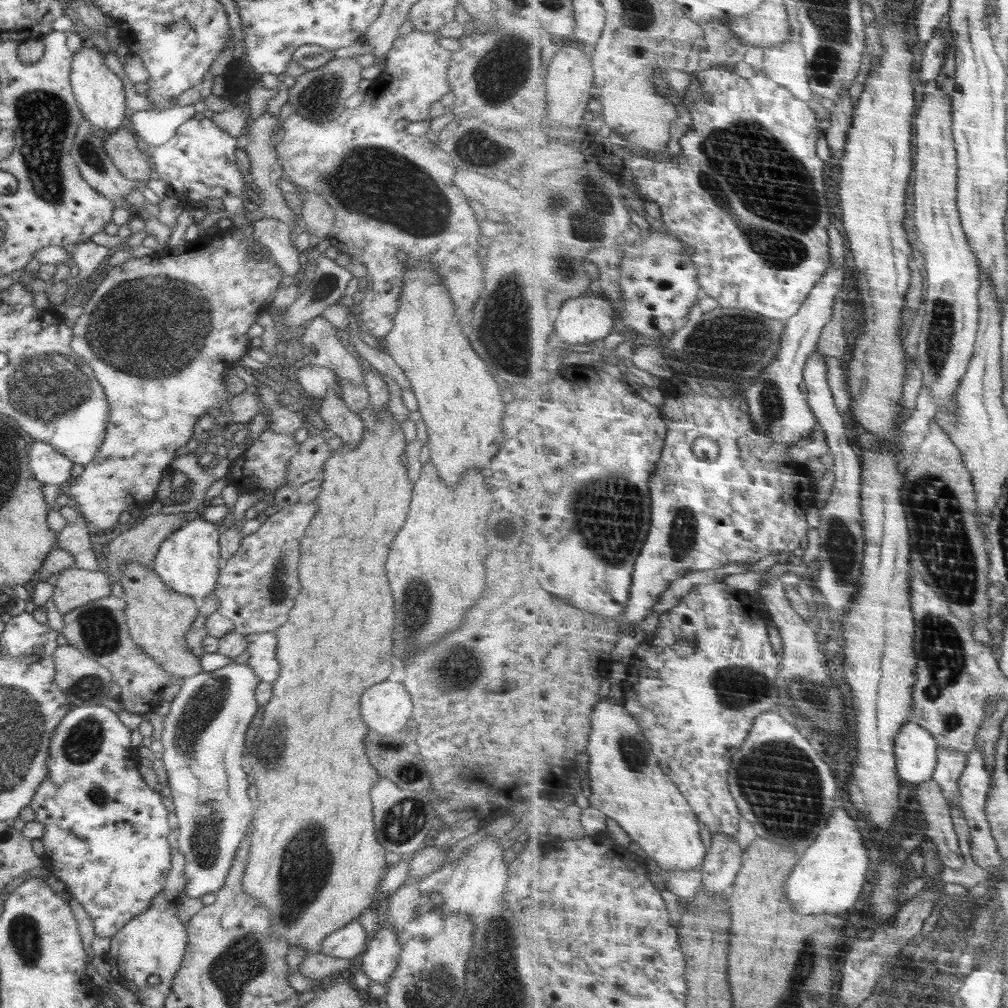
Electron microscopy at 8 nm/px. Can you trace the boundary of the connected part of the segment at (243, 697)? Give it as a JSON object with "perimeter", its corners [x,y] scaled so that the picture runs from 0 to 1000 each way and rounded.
{"perimeter":[[[232,656],[210,667],[198,667],[184,673],[180,685],[169,697],[167,709],[162,712],[163,723],[159,730],[167,779],[170,782],[172,806],[177,812],[177,843],[184,851],[185,878],[183,887],[188,891],[200,891],[215,886],[232,857],[231,851],[238,841],[253,808],[253,796],[246,791],[246,761],[242,757],[242,734],[246,718],[256,706],[253,693],[254,680],[260,675],[250,666],[248,659]]]}

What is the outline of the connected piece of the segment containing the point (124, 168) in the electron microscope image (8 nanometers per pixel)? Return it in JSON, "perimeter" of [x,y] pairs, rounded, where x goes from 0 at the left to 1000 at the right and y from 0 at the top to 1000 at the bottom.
{"perimeter":[[[119,126],[105,134],[102,146],[115,167],[127,179],[144,182],[153,177],[149,155],[137,136],[129,132],[129,127]]]}

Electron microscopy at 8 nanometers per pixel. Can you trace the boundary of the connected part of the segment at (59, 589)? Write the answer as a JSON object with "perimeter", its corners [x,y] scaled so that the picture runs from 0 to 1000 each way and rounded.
{"perimeter":[[[73,562],[60,567],[52,593],[63,610],[83,598],[110,590],[109,569],[104,564],[83,565]]]}

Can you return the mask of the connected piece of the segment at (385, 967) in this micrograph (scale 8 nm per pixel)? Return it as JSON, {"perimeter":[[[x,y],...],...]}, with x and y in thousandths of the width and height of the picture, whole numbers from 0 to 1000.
{"perimeter":[[[381,910],[373,929],[364,935],[364,941],[359,945],[358,957],[365,970],[381,978],[393,962],[398,949],[394,927],[391,927],[384,915],[385,911]]]}

